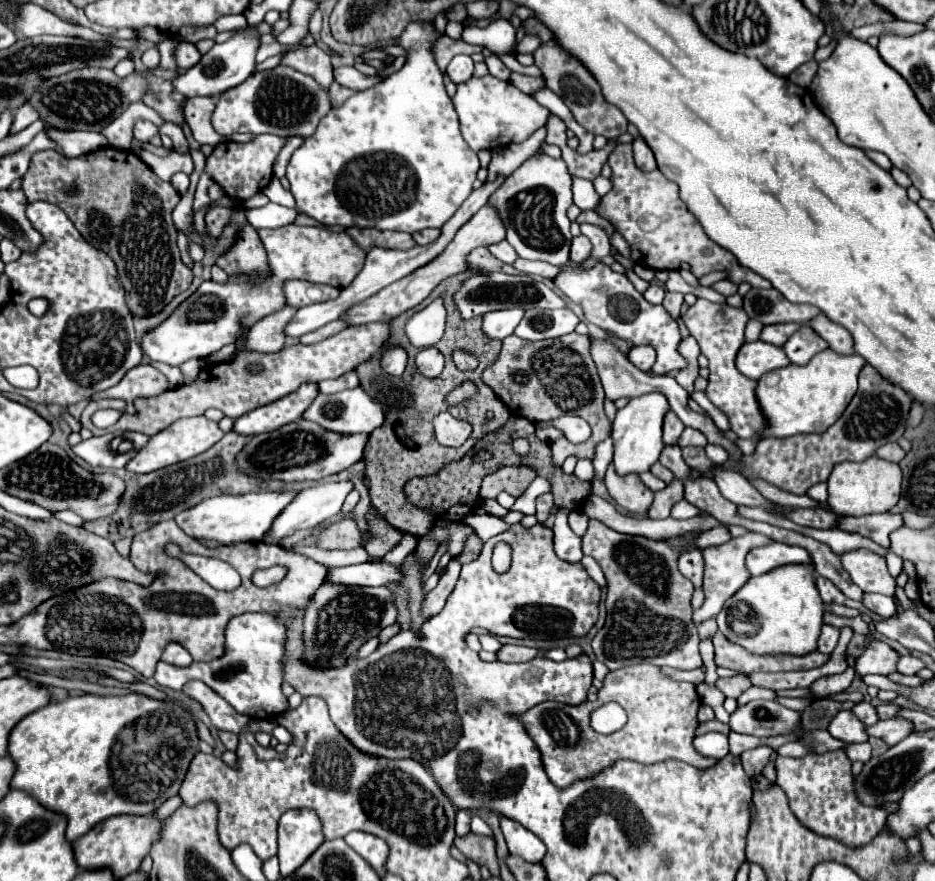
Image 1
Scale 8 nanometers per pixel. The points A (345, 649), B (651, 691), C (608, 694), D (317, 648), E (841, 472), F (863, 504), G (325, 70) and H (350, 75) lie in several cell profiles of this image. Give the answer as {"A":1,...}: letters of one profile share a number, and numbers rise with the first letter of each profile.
{"A":1,"B":2,"C":2,"D":1,"E":3,"F":3,"G":4,"H":5}

